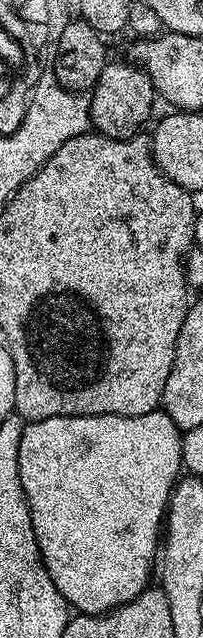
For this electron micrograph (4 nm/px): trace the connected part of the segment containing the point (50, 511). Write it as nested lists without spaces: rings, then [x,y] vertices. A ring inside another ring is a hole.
[[[159,409],[152,413],[144,413],[136,417],[123,415],[57,415],[44,421],[27,422],[20,437],[20,485],[26,494],[26,504],[32,517],[32,529],[36,533],[38,554],[43,565],[48,569],[48,577],[52,577],[52,585],[60,589],[60,593],[75,612],[83,615],[102,615],[105,611],[116,609],[128,601],[132,601],[147,587],[151,586],[150,570],[155,570],[156,560],[160,555],[160,536],[164,531],[166,508],[170,506],[170,493],[180,478],[182,466],[183,432]]]

